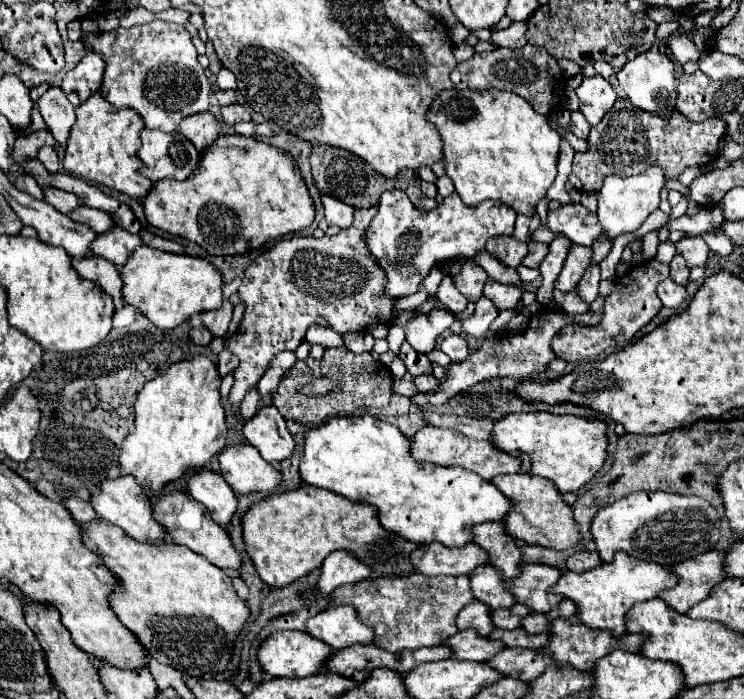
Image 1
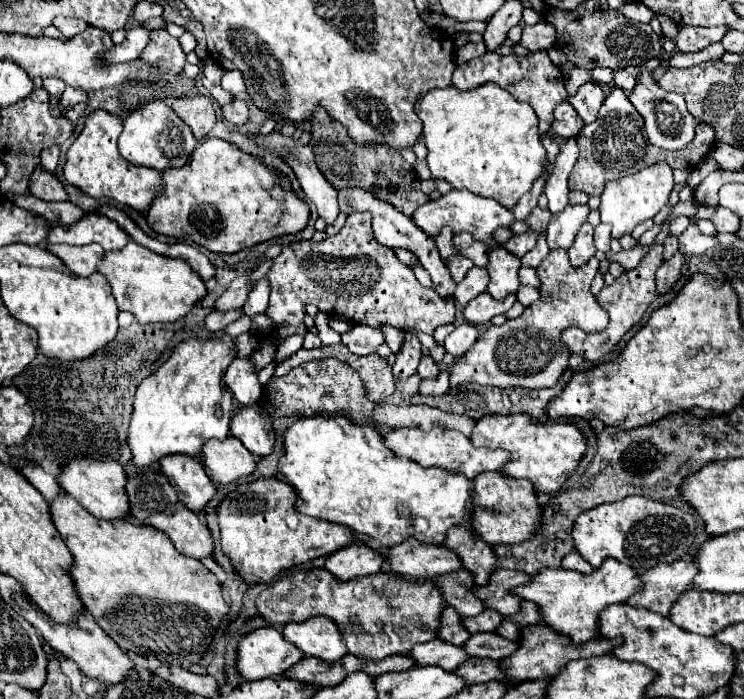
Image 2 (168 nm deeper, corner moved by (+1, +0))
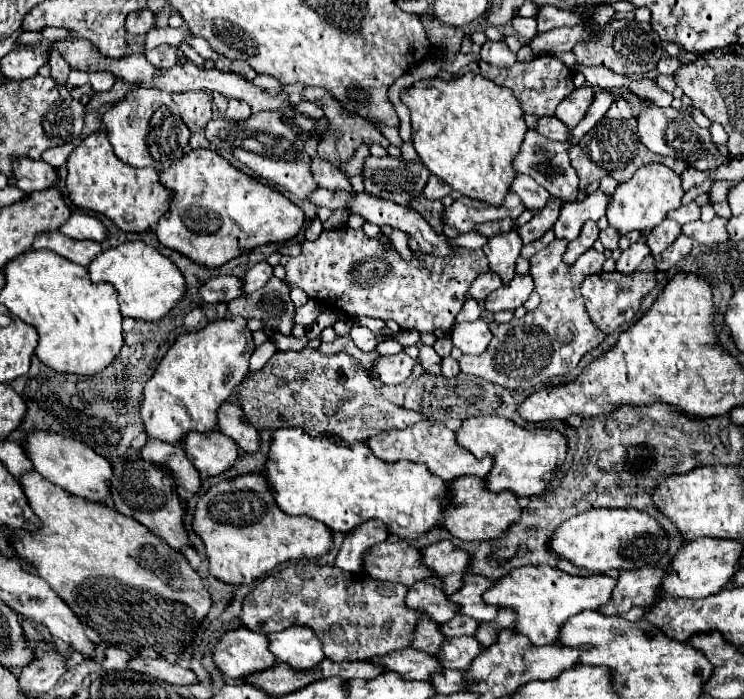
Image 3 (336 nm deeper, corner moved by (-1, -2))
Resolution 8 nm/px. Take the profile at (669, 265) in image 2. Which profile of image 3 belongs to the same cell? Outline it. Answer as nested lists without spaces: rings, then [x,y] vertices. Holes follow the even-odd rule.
[[[680,234],[662,254],[654,256],[656,270],[668,270],[670,266],[674,266],[678,260],[682,260],[692,250],[692,244],[694,244],[692,238],[688,238],[686,234]]]

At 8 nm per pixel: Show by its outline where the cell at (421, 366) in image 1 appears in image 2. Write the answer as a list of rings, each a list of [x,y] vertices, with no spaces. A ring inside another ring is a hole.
[[[406,334],[402,348],[396,354],[396,364],[392,366],[392,372],[396,378],[406,378],[416,372],[418,364],[422,360],[422,344],[414,334]]]

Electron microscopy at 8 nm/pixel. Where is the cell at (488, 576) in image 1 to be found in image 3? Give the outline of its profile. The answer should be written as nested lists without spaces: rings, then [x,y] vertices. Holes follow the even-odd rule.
[[[430,576],[416,582],[406,594],[406,606],[412,610],[422,610],[428,618],[442,624],[458,614],[458,606],[448,600],[448,594],[442,590],[440,580]]]

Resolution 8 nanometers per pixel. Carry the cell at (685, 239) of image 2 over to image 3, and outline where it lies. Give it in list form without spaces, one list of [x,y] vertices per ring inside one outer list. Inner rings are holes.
[[[716,216],[712,222],[690,222],[682,226],[682,232],[690,238],[694,238],[698,244],[714,244],[714,242],[726,242],[728,234],[726,234],[726,218]]]

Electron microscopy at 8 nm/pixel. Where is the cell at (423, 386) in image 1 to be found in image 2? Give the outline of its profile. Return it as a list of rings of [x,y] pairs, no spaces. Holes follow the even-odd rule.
[[[424,356],[422,358],[422,362],[420,362],[420,366],[418,366],[418,374],[420,374],[420,378],[436,378],[438,376],[438,364],[432,360],[432,358],[428,358],[428,356]]]

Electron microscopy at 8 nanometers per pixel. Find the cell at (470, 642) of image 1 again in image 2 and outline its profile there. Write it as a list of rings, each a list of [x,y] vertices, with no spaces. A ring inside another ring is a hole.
[[[434,638],[426,644],[416,644],[410,652],[410,656],[414,656],[418,666],[440,666],[448,672],[454,672],[460,664],[464,664],[470,656],[464,654],[464,646],[456,646],[456,644],[448,644],[446,640]]]

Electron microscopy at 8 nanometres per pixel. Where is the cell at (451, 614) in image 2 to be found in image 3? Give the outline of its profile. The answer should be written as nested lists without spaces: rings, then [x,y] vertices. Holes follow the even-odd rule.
[[[422,616],[422,620],[418,620],[418,626],[414,630],[414,642],[410,646],[426,654],[438,654],[442,642],[444,642],[444,636],[438,630],[438,624],[428,616]]]

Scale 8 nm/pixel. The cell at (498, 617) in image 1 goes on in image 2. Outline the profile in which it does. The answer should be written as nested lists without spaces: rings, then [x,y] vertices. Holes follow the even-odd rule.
[[[486,608],[482,614],[478,616],[470,616],[470,618],[464,618],[462,624],[468,632],[476,634],[476,632],[494,632],[498,628],[498,624],[502,624],[502,616],[496,614],[496,612],[490,612],[490,608]]]

